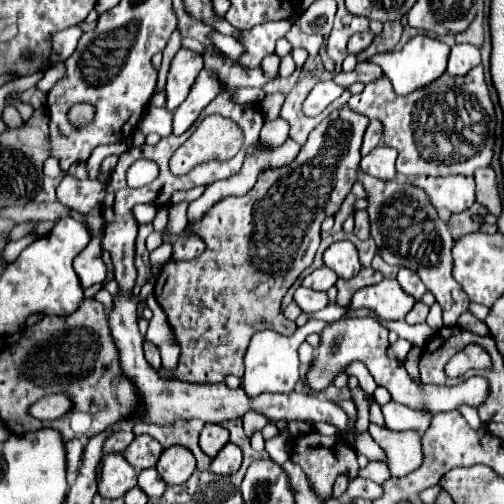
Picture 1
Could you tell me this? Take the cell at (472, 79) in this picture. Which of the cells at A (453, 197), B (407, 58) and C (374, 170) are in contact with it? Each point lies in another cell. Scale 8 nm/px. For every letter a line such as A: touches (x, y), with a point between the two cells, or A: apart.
A: touches (442, 176)
B: touches (412, 91)
C: touches (396, 154)

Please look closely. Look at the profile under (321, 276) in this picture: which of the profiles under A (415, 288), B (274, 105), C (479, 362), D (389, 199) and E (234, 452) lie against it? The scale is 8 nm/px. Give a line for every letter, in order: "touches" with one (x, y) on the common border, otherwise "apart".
A: apart
B: apart
C: apart
D: apart
E: apart

